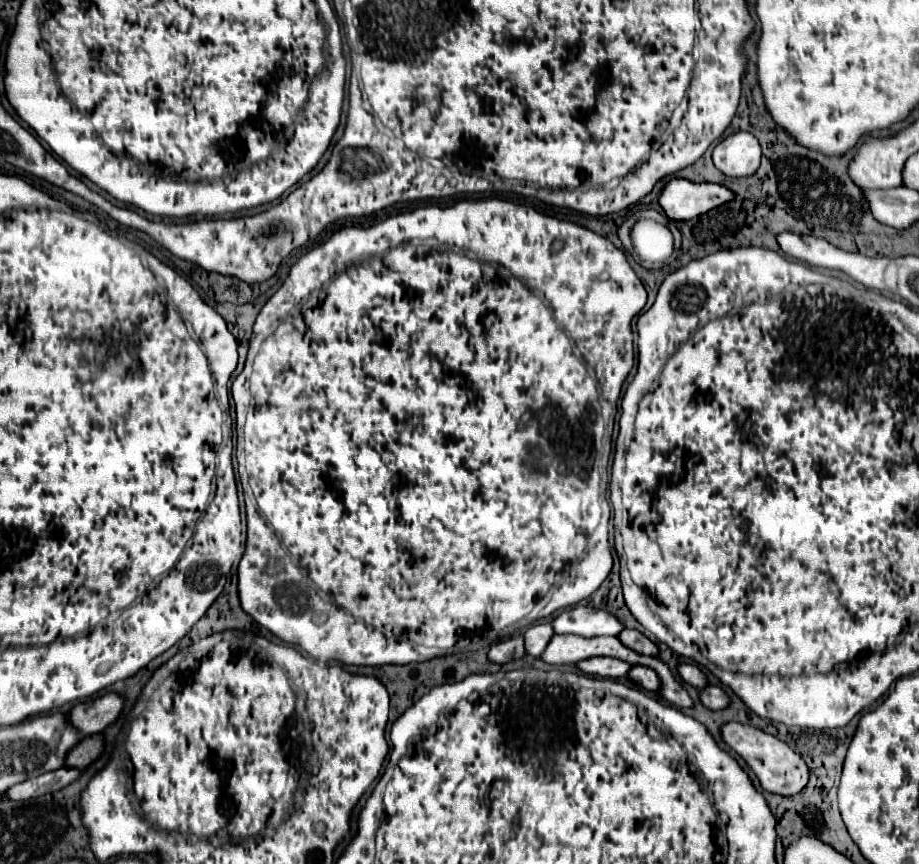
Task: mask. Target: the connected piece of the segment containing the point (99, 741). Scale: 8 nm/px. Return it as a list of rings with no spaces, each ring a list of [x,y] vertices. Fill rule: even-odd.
[[[87,736],[77,742],[77,746],[71,748],[71,752],[65,756],[67,768],[83,770],[87,768],[103,750],[103,738],[101,736]]]

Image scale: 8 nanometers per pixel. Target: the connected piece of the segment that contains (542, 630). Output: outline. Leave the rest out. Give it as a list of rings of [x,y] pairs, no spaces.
[[[545,622],[545,624],[535,624],[535,626],[531,626],[531,628],[523,634],[523,638],[525,638],[525,654],[537,658],[537,656],[545,650],[545,646],[549,644],[551,636],[553,636],[551,624]]]

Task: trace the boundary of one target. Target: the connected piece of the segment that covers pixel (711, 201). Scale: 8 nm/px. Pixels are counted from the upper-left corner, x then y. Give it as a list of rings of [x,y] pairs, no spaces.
[[[671,178],[659,194],[659,204],[671,220],[695,218],[729,200],[733,200],[733,192],[725,186],[709,182],[697,184],[685,178]]]

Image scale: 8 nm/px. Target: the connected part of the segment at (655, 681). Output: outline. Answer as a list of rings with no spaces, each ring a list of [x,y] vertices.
[[[633,666],[629,672],[627,672],[627,678],[645,688],[645,690],[651,690],[651,692],[657,692],[659,690],[659,678],[657,674],[651,670],[651,668],[645,668],[645,666]]]

